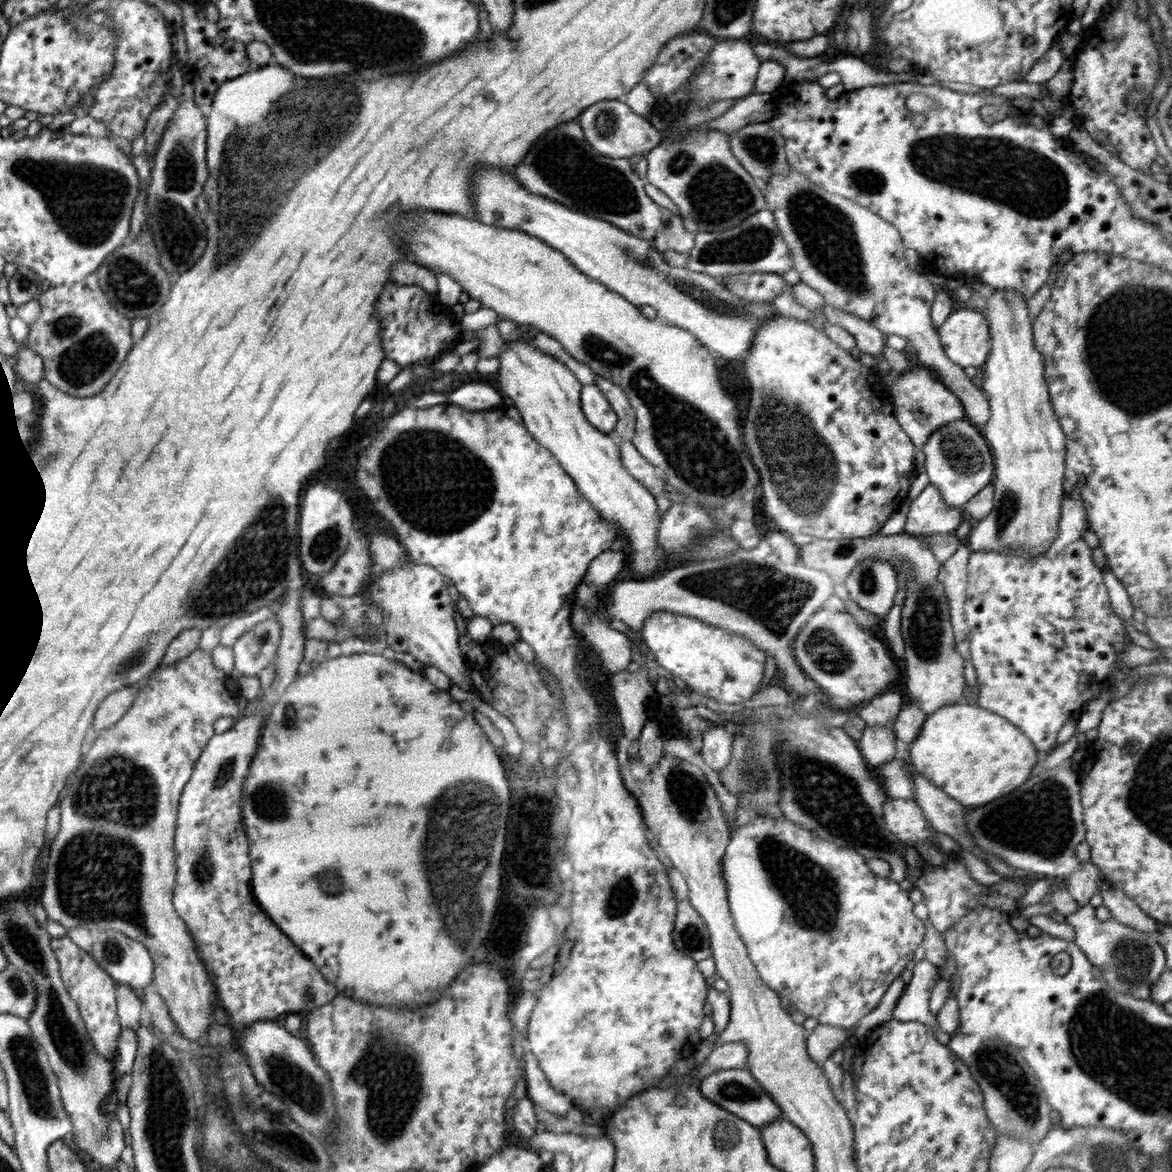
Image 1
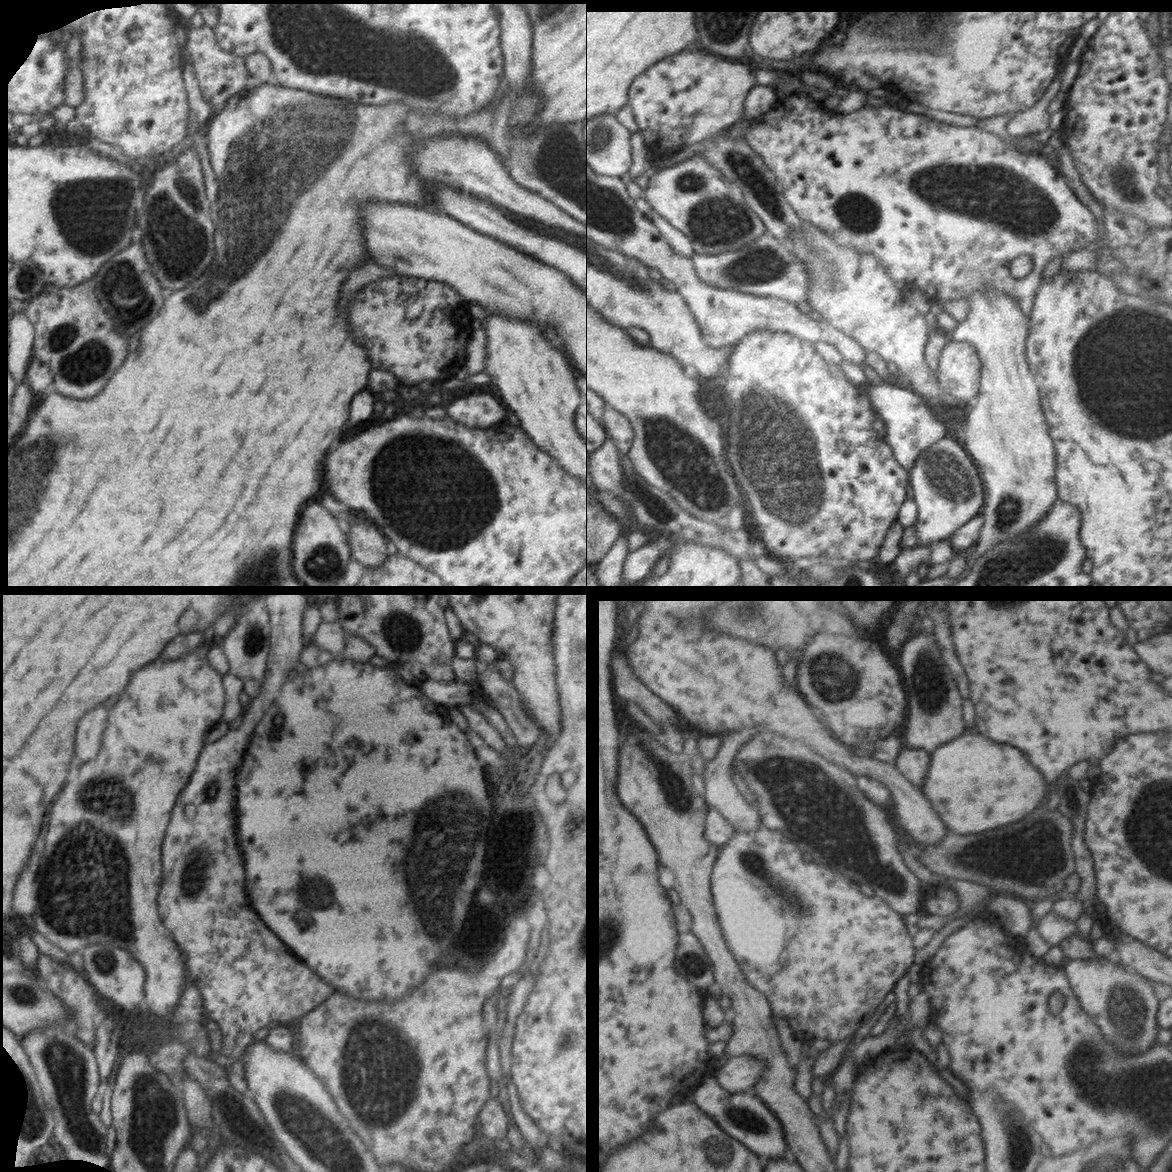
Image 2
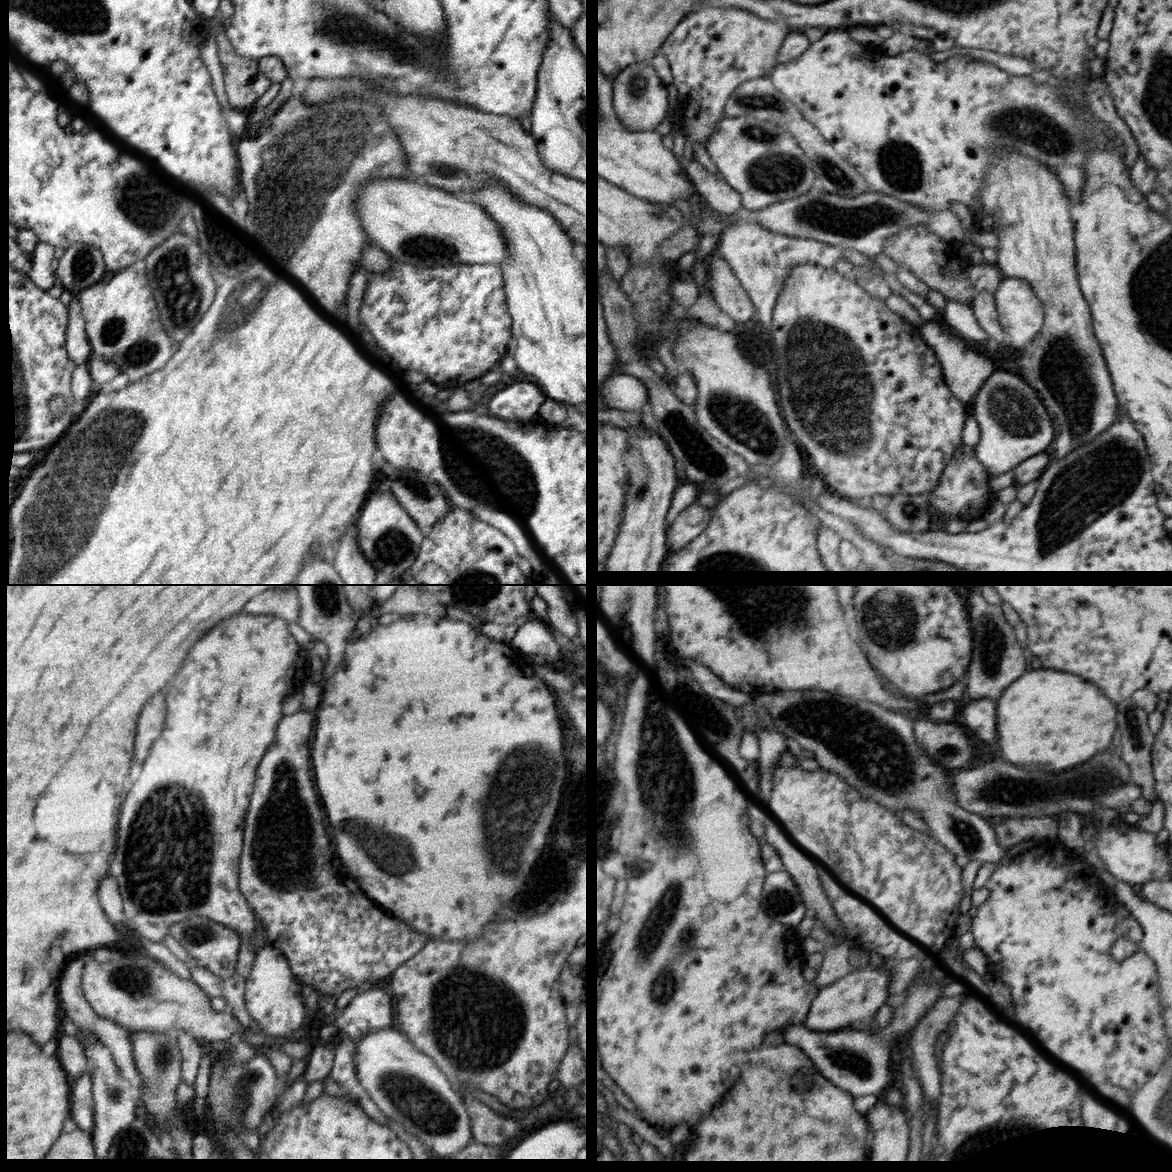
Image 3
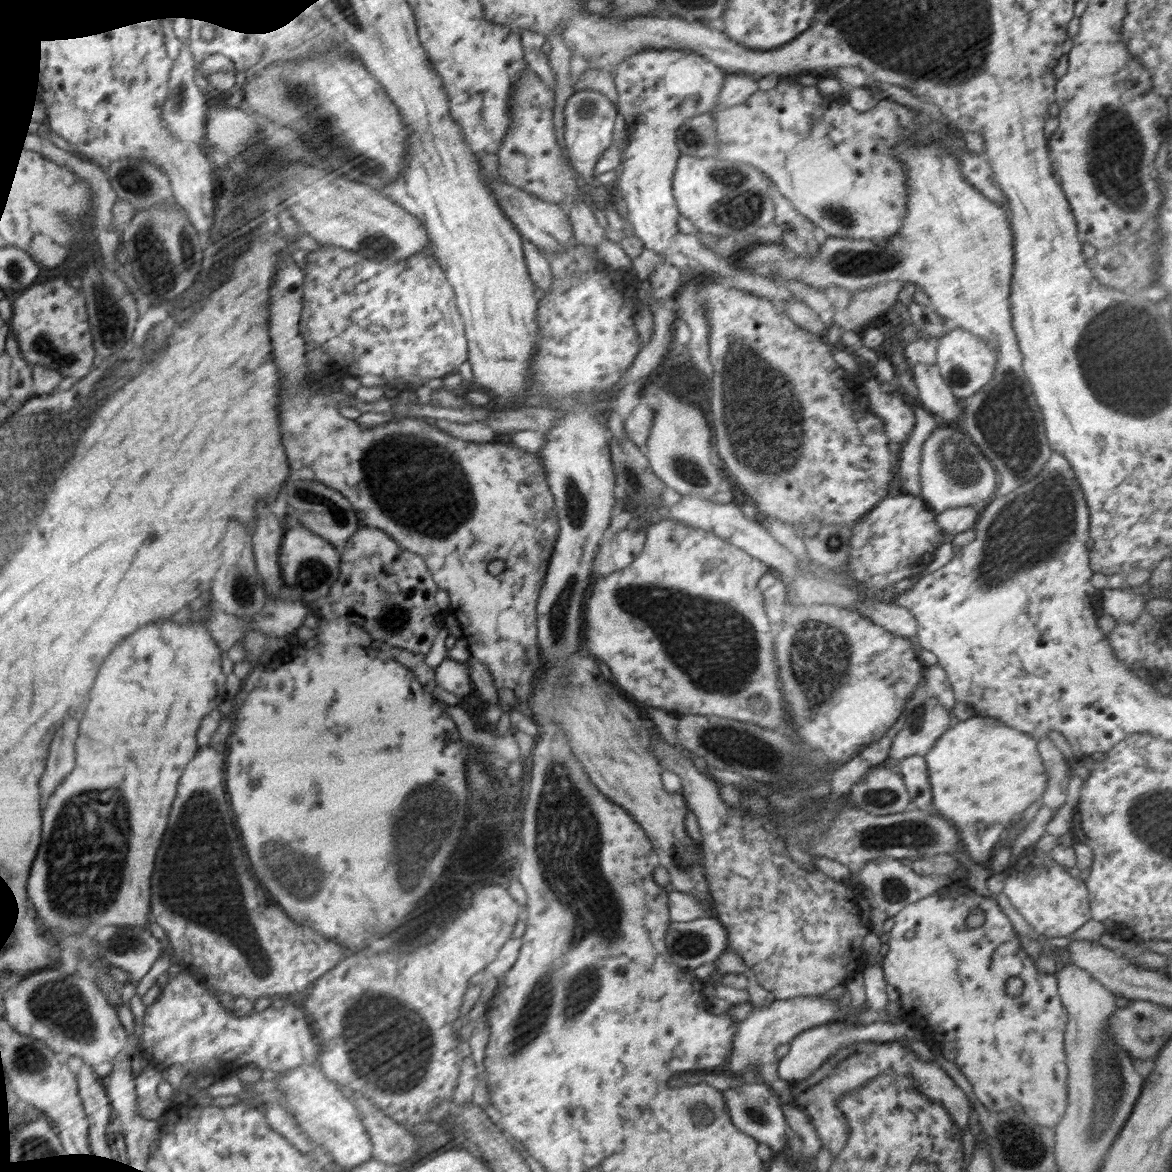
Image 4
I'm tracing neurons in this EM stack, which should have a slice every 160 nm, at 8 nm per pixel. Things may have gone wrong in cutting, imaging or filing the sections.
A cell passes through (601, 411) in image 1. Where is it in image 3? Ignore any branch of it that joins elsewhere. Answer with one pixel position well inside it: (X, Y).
(621, 392)

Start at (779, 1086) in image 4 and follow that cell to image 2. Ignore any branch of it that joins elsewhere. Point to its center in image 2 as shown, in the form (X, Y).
(738, 1075)

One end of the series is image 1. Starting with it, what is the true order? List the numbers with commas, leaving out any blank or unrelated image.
1, 2, 3, 4

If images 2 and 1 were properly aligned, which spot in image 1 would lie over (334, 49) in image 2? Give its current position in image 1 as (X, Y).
(326, 41)

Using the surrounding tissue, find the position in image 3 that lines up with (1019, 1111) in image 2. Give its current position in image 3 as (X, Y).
(1088, 1054)

